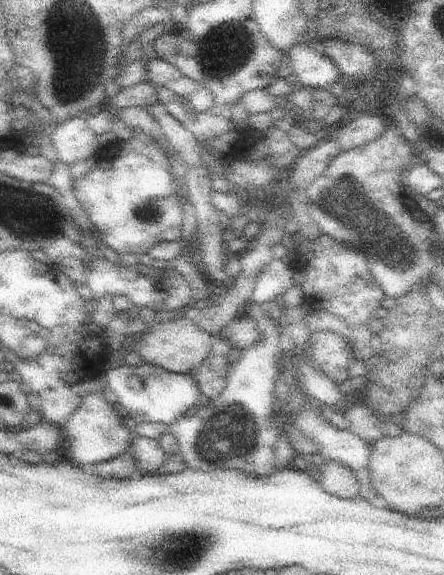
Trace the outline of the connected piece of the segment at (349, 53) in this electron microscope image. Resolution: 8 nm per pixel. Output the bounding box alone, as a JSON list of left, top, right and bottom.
[322,37,378,84]

